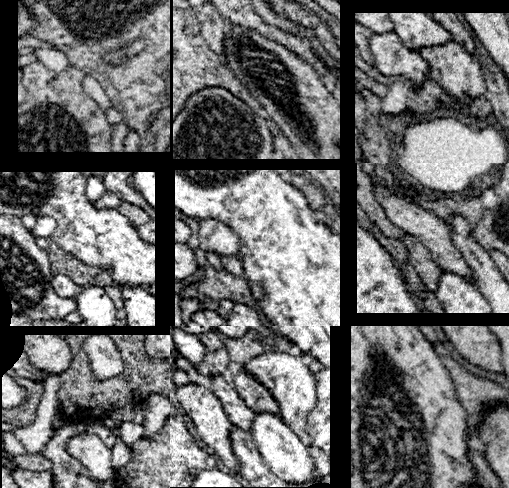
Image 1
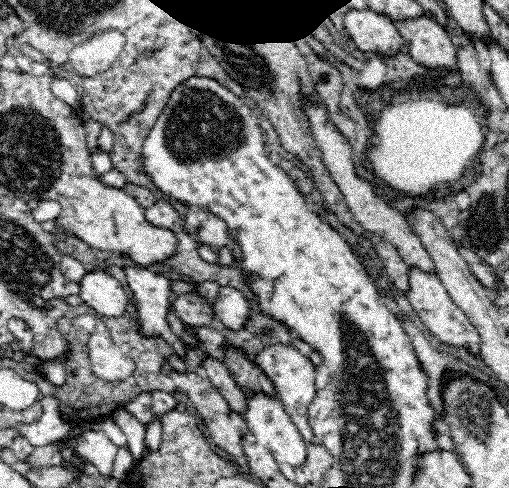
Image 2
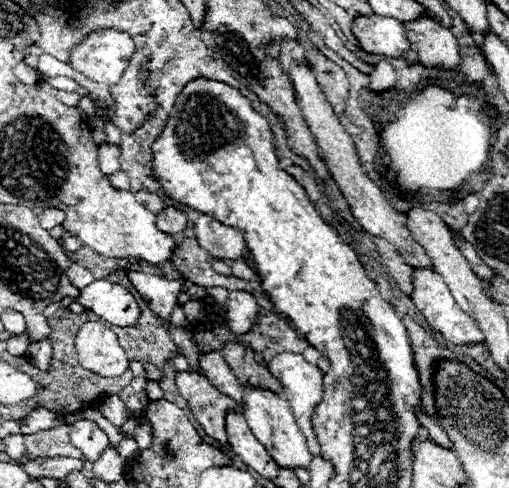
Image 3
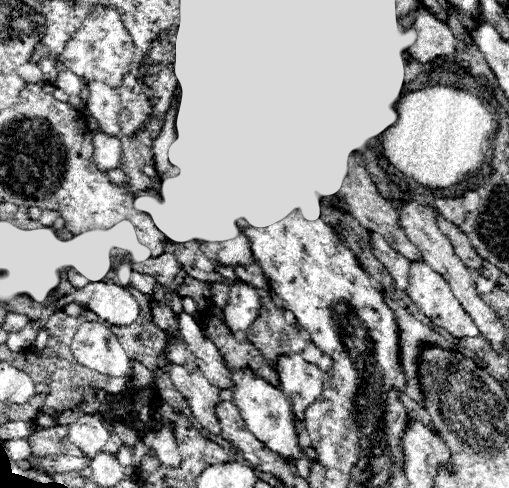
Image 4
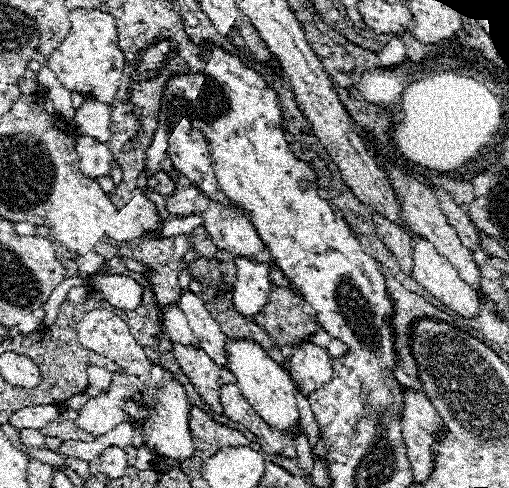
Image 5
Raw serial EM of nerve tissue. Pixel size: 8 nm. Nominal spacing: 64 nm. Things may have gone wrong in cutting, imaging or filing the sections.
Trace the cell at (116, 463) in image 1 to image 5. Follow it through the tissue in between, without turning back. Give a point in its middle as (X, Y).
(114, 462)

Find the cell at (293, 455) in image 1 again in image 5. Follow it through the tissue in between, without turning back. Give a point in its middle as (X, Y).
(267, 387)

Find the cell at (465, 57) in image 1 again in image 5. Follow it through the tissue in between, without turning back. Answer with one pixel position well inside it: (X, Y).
(435, 19)

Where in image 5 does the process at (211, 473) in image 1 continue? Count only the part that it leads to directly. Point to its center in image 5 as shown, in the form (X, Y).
(232, 472)

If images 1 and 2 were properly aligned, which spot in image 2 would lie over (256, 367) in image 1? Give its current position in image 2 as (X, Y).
(257, 361)

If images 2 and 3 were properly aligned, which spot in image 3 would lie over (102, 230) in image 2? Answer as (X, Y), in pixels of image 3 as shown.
(111, 238)

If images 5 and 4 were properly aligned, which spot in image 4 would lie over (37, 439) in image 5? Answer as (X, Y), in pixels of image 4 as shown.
(28, 452)

